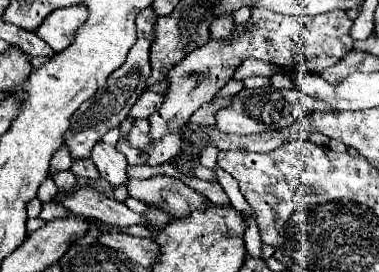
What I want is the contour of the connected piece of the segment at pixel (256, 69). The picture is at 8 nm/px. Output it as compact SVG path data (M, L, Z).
M245 61L241 65L241 69L235 71L235 77L233 79L245 79L249 75L265 75L265 77L271 77L273 75L273 65L269 65L265 61Z

